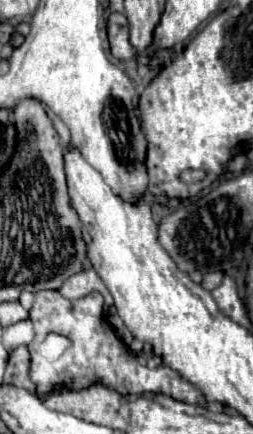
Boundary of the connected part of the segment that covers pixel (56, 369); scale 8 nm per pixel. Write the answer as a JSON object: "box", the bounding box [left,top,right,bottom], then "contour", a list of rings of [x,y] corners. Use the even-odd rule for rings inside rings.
{"box":[29,290,207,406],"contour":[[[43,290],[35,294],[35,304],[29,310],[31,322],[35,326],[35,340],[33,346],[45,340],[49,332],[61,334],[71,340],[71,346],[65,350],[61,358],[45,358],[41,354],[41,347],[30,352],[31,354],[31,378],[37,384],[37,394],[43,398],[47,392],[55,386],[69,386],[69,388],[87,388],[93,380],[99,380],[107,384],[109,388],[115,388],[119,394],[125,392],[163,392],[175,400],[189,402],[189,404],[203,404],[207,406],[203,394],[199,388],[195,388],[191,382],[183,380],[175,370],[167,366],[159,366],[155,370],[141,366],[137,358],[127,350],[127,346],[121,342],[121,338],[115,336],[113,328],[107,322],[107,316],[103,312],[103,296],[99,292],[91,292],[89,296],[67,300],[55,290]]]}

